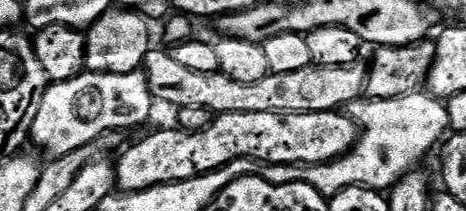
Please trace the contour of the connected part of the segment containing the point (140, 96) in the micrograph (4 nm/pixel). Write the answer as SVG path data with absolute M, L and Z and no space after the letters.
M83 71L77 77L67 81L56 81L47 84L46 94L40 103L40 111L36 111L36 119L30 128L29 140L35 141L53 159L60 155L68 155L68 151L76 151L88 143L92 143L105 133L127 131L133 125L142 125L150 117L150 112L156 108L152 91L148 87L145 72L136 73L91 73Z

